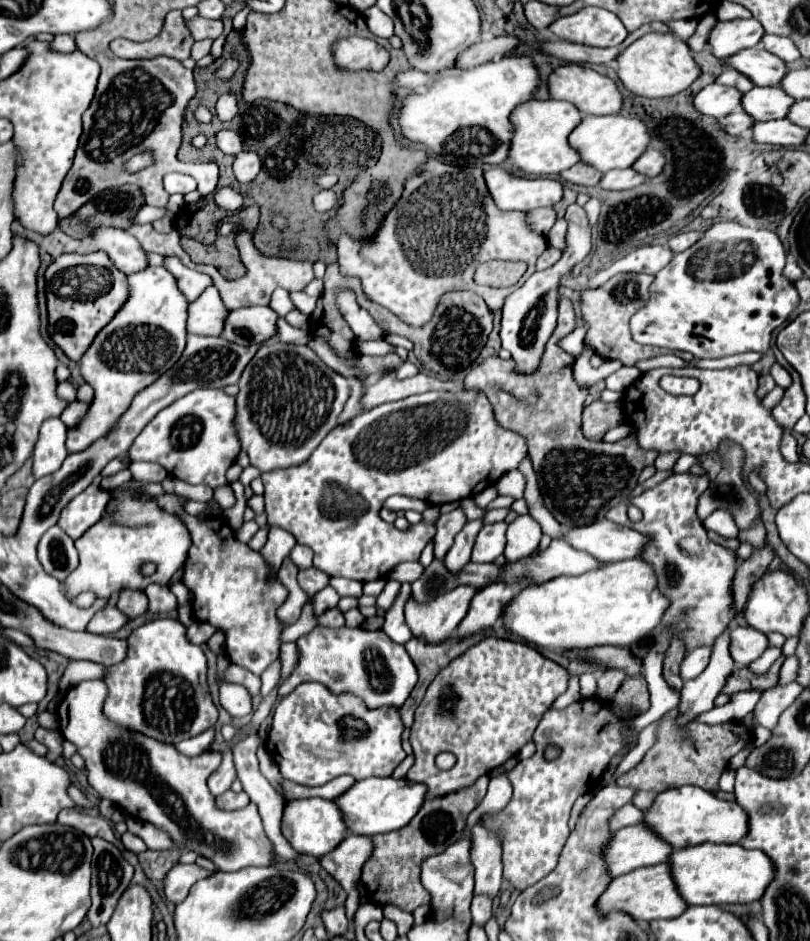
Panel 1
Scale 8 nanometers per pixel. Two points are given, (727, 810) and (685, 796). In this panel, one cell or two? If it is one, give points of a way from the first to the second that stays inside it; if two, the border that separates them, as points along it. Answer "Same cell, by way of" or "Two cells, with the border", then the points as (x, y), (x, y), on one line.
Same cell, by way of (706, 805)

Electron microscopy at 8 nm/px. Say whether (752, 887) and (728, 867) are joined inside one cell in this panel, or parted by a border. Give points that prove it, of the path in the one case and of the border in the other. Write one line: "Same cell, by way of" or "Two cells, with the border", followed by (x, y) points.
Same cell, by way of (739, 879)

